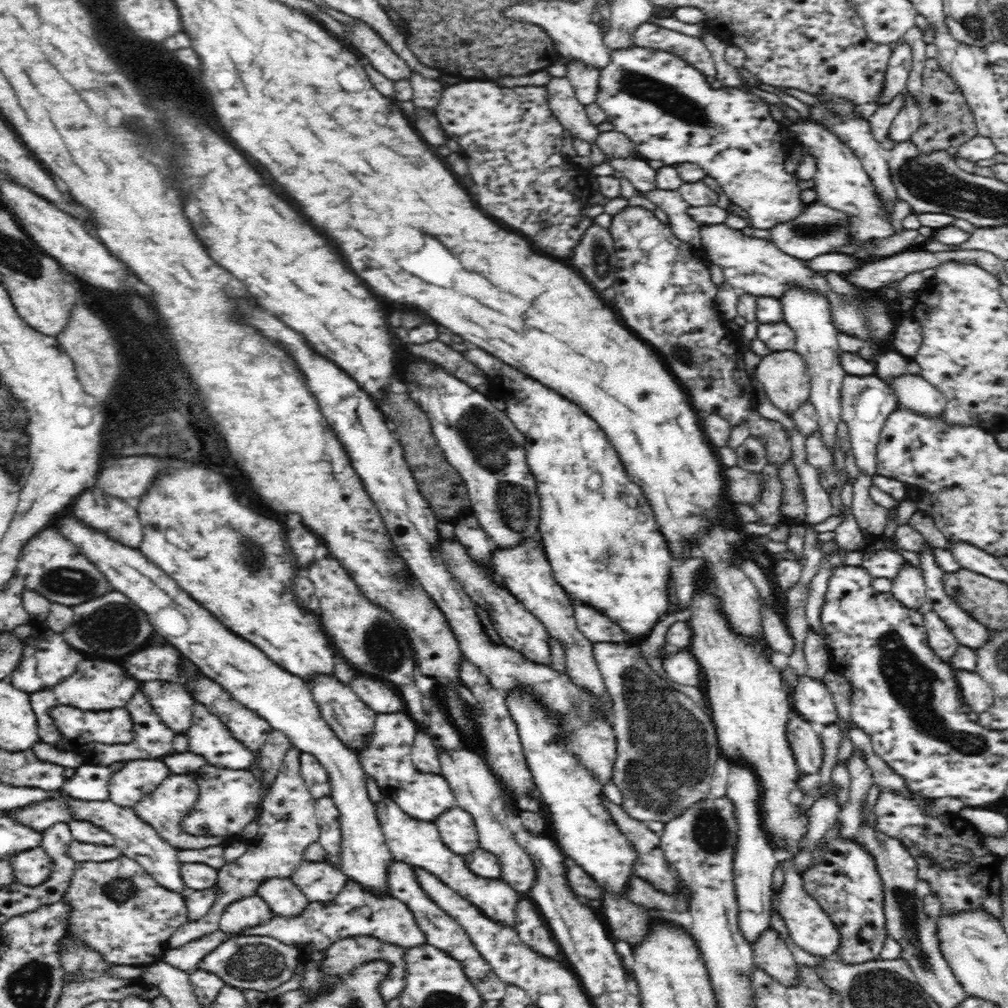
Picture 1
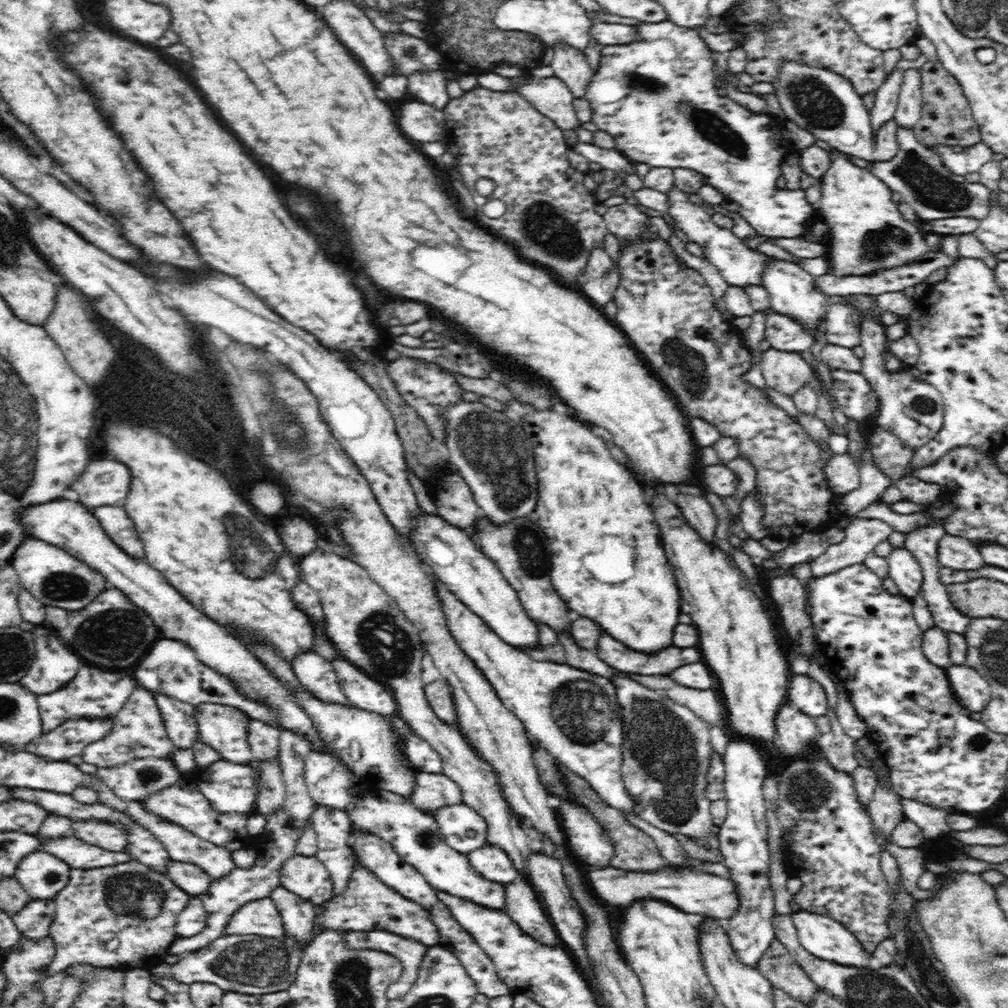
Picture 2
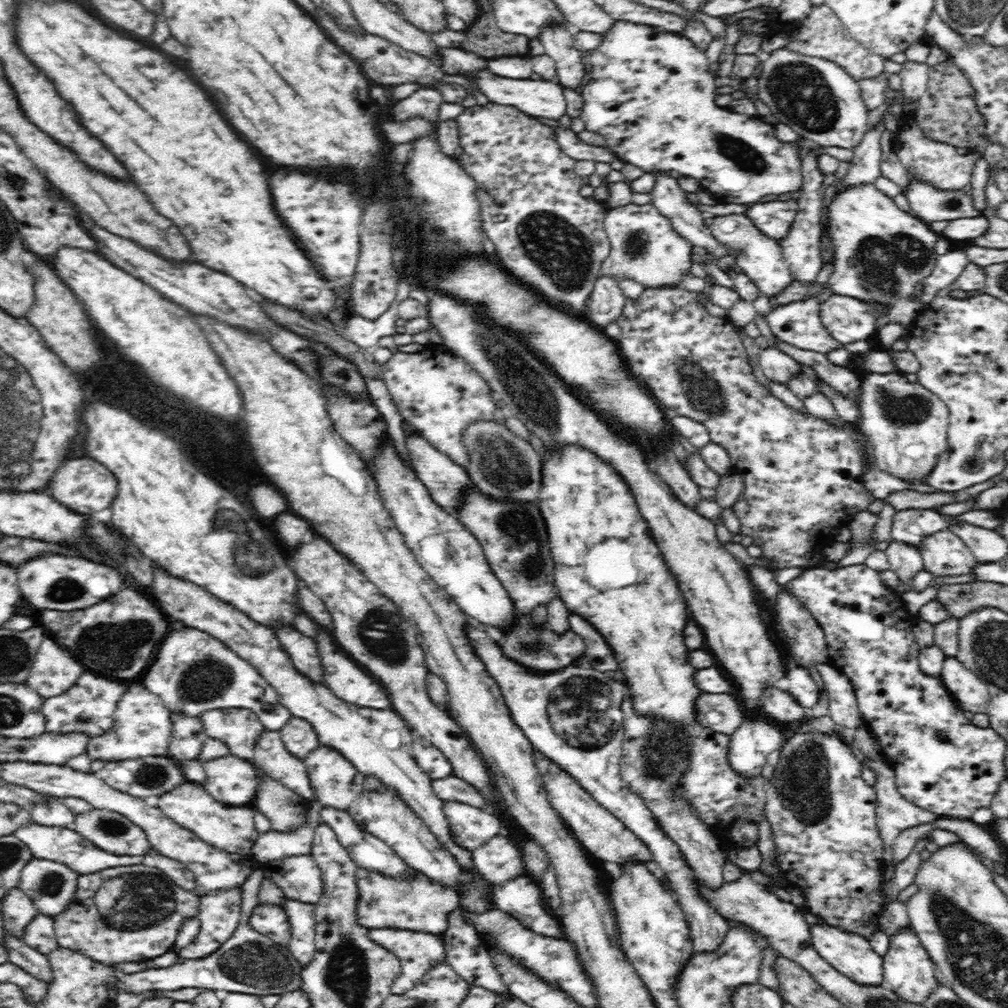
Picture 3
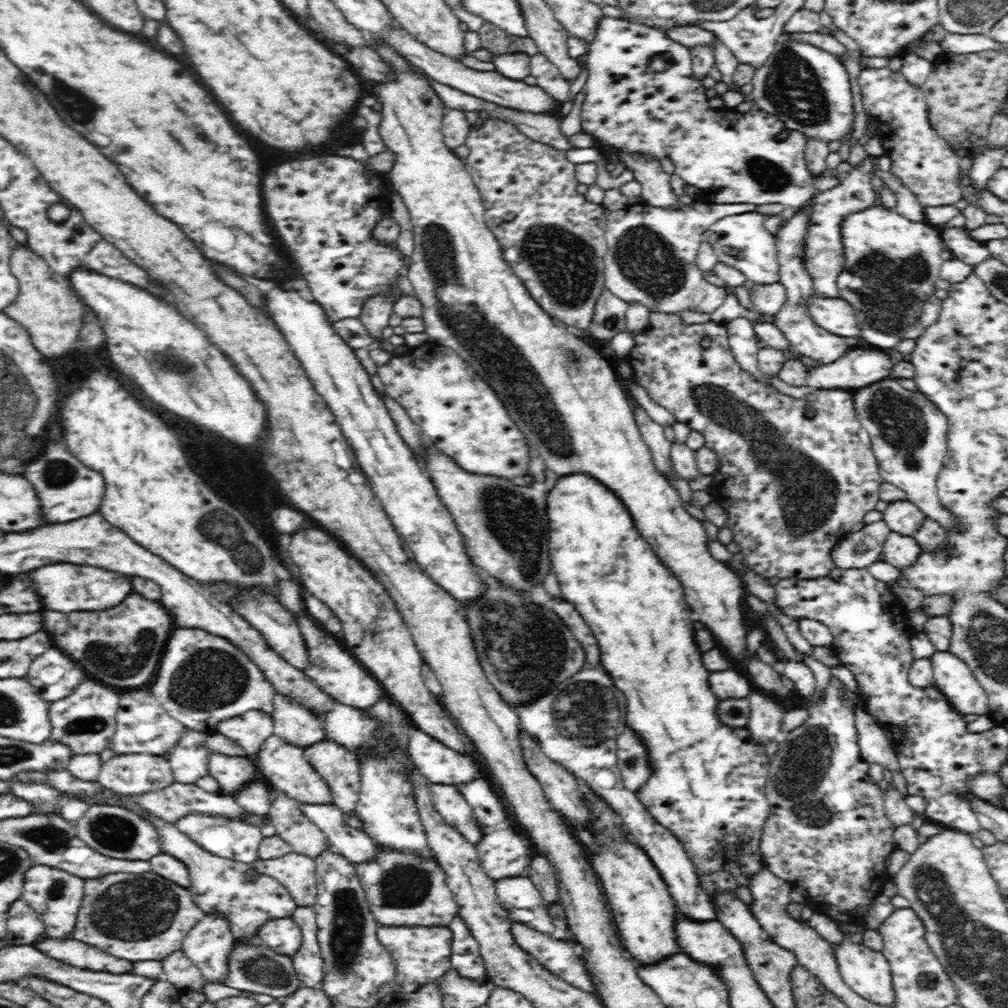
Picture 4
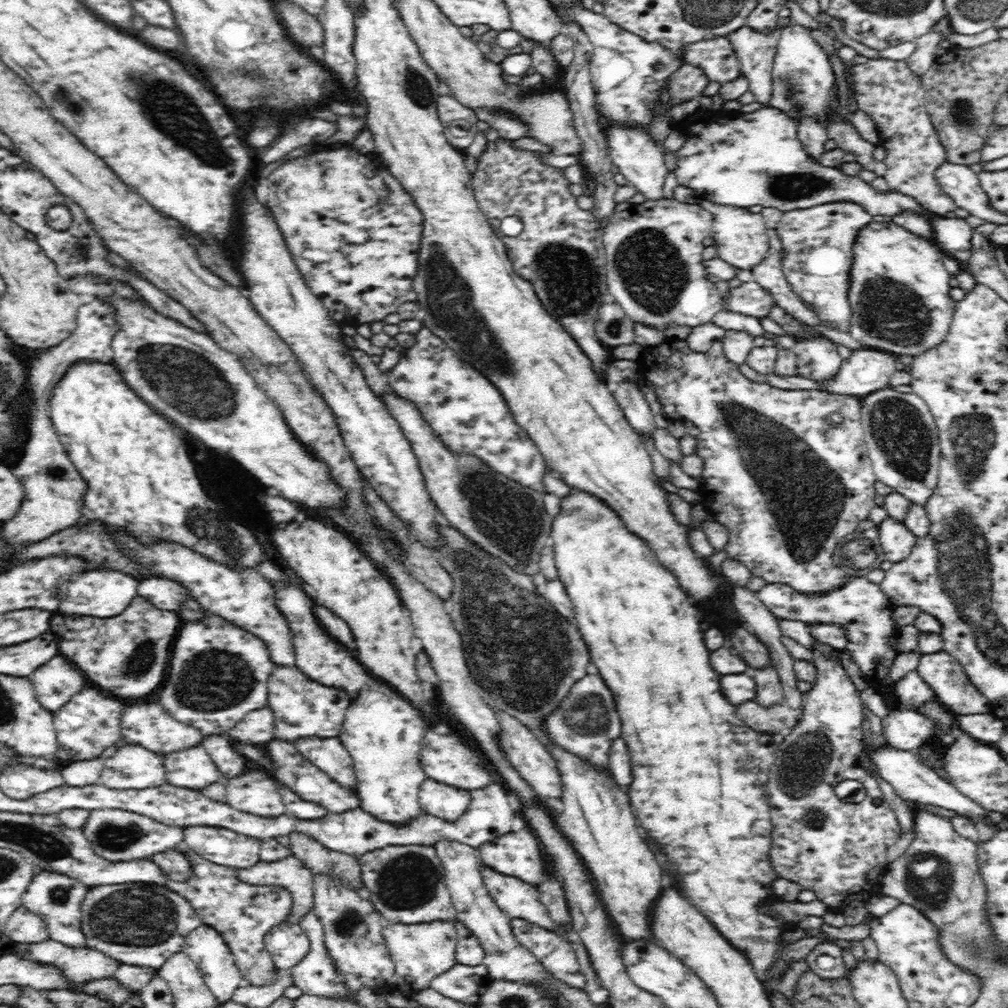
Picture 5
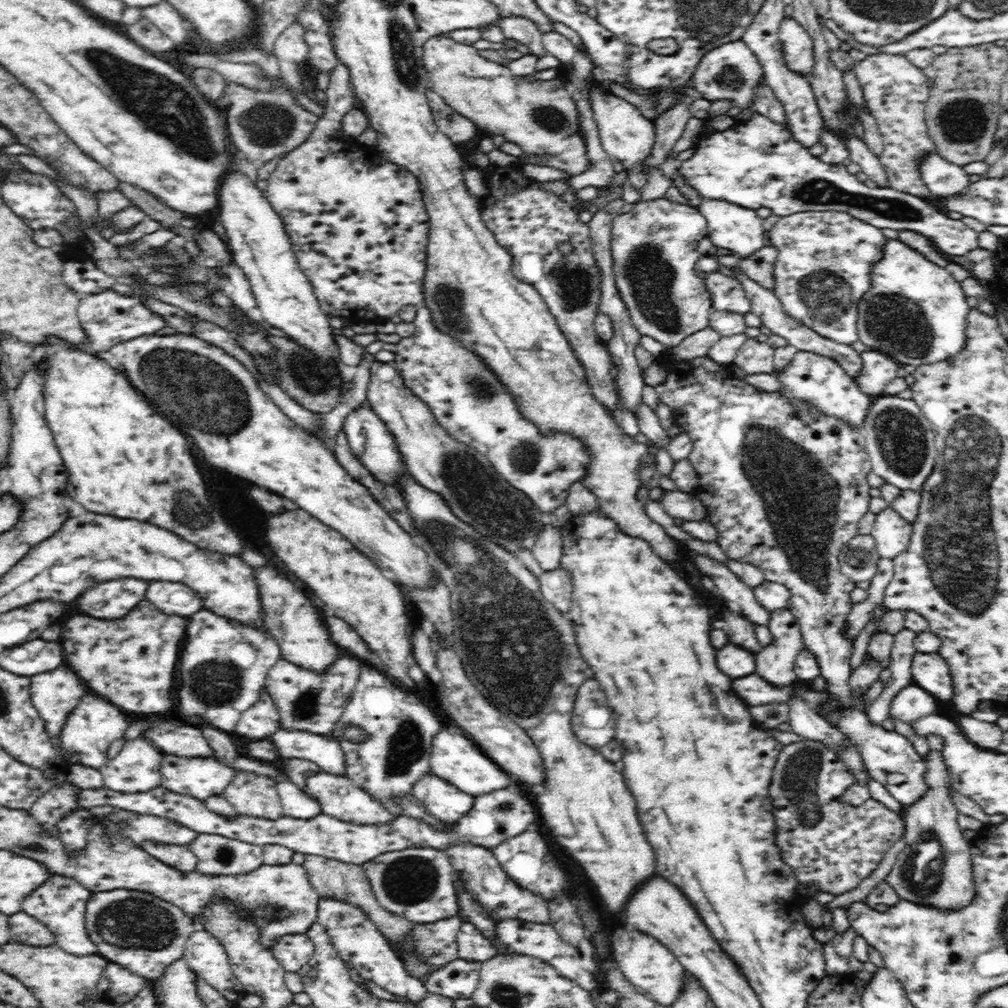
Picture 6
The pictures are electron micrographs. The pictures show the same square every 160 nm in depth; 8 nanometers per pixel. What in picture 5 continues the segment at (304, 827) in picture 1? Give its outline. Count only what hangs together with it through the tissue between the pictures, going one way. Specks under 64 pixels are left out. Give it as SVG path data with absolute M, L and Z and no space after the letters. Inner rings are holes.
M275 666L267 685L267 701L274 715L276 739L294 742L310 737L339 737L342 733L345 712L352 704L346 691L312 681L296 666ZM200 925L186 936L183 952L197 965L206 986L219 1004L233 999L234 992L244 983L244 978L222 934L210 926Z

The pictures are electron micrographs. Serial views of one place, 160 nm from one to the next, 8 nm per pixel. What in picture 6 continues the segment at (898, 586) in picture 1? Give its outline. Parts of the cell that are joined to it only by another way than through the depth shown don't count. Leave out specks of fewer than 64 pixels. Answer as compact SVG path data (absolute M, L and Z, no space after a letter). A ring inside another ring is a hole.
M889 507L877 515L871 535L876 541L878 554L893 559L907 550L912 533L912 525Z

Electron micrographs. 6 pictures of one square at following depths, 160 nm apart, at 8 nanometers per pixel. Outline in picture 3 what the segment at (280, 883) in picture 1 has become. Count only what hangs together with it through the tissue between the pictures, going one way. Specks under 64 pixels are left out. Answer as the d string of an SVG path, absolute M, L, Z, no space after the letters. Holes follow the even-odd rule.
M287 898L284 900L282 908L287 914L291 927L290 953L300 963L301 967L304 968L314 959L314 954L316 953L315 904L303 903Z

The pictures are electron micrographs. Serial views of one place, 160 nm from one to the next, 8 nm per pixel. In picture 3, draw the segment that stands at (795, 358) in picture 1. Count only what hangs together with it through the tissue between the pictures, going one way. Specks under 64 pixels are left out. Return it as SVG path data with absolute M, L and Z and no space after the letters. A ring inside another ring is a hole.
M776 347L762 349L758 362L764 376L772 382L786 384L792 376L802 372L800 362Z

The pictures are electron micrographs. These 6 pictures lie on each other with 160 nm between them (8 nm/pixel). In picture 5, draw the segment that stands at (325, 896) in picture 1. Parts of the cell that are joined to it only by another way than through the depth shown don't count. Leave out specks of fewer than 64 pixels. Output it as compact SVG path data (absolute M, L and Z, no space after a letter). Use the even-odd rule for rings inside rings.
M292 854L278 862L258 861L250 868L237 869L237 877L246 884L280 886L290 892L293 905L285 920L290 925L299 925L300 918L313 910L314 876L315 874Z

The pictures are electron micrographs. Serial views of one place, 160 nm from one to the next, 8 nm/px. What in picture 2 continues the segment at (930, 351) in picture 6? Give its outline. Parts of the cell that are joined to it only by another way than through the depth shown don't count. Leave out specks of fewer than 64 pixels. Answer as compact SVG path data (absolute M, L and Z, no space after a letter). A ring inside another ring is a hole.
M830 150L828 155L830 155L830 168L826 170L824 176L819 178L823 182L821 184L822 195L816 207L817 214L829 226L828 257L831 260L834 275L862 276L862 274L874 274L878 270L888 270L888 268L908 264L929 252L925 240L926 232L920 230L921 224L904 219L898 210L898 205L892 201L892 191L883 180L874 176L869 170L852 164L845 153Z

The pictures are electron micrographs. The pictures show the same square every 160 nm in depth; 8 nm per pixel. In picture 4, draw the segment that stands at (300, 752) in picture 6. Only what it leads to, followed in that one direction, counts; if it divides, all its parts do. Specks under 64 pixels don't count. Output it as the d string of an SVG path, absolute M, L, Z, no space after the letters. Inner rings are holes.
M324 739L303 749L308 762L330 787L330 798L344 813L354 811L361 791L359 756Z

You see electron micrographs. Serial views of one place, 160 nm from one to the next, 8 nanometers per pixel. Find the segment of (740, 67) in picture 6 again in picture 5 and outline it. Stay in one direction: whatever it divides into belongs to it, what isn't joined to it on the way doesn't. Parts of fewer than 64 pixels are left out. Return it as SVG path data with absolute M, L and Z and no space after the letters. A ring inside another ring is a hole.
M726 37L687 45L684 63L701 68L709 82L719 82L721 85L744 75L738 57Z

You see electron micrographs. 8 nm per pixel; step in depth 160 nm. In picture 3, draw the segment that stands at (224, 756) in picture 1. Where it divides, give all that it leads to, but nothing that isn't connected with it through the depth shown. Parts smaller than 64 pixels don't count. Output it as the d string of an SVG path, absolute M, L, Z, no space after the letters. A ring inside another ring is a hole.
M244 708L208 710L199 719L210 738L226 742L234 756L247 761L252 761L256 740L266 731L258 715Z

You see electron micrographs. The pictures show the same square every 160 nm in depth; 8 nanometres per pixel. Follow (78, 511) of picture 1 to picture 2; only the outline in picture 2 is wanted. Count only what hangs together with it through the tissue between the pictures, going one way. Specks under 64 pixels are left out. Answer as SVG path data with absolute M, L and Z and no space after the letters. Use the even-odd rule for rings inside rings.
M104 506L104 508L94 508L94 516L100 520L102 528L115 544L130 556L138 556L144 560L144 548L142 542L134 530L132 520L126 516L124 508L118 506Z

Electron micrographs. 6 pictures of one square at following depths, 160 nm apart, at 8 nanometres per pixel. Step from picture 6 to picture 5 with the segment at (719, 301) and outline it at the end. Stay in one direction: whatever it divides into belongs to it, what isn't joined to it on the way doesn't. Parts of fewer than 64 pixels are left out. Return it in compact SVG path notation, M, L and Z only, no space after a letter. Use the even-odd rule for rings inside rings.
M744 281L736 288L729 288L729 295L723 299L723 310L761 319L774 303L773 296L756 281Z

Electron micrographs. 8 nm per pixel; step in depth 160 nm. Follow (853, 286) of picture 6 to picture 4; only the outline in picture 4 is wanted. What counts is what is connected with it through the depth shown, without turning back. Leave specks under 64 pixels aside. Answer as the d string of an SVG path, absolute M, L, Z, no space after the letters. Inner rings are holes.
M872 154L863 160L863 163L853 170L842 180L840 184L830 190L820 192L807 206L809 219L807 233L804 237L804 268L813 282L813 291L816 297L836 298L840 297L836 280L838 274L845 266L845 253L842 243L842 220L854 212L862 212L874 204L874 189L872 177L875 175L872 168Z

